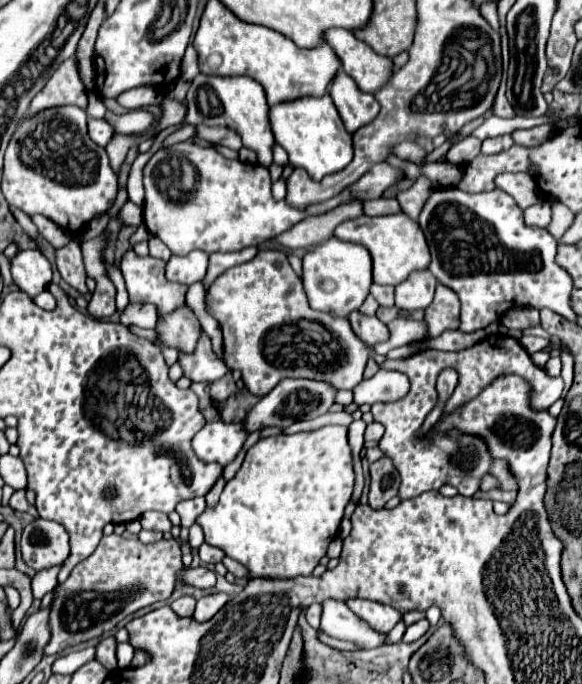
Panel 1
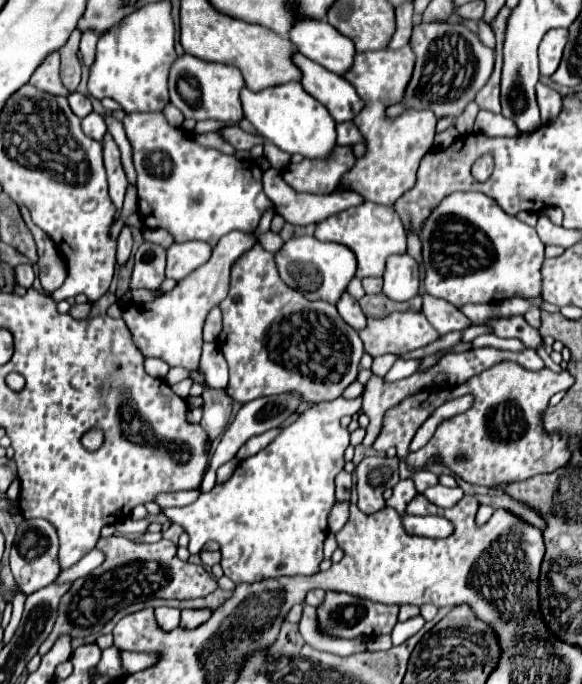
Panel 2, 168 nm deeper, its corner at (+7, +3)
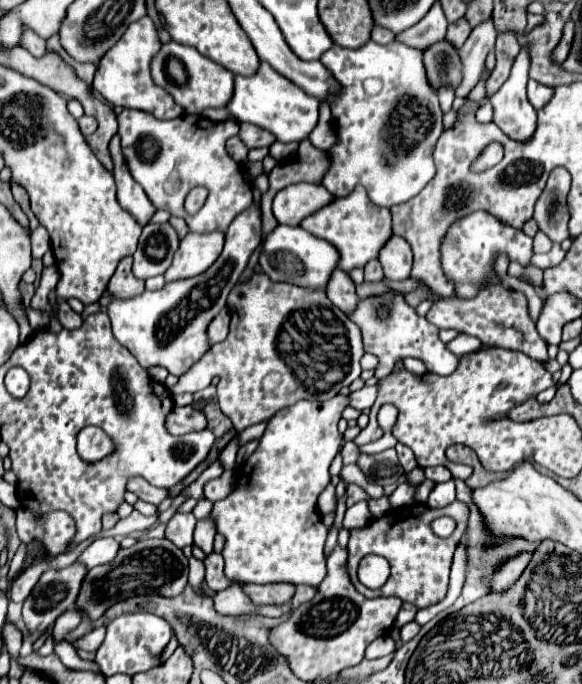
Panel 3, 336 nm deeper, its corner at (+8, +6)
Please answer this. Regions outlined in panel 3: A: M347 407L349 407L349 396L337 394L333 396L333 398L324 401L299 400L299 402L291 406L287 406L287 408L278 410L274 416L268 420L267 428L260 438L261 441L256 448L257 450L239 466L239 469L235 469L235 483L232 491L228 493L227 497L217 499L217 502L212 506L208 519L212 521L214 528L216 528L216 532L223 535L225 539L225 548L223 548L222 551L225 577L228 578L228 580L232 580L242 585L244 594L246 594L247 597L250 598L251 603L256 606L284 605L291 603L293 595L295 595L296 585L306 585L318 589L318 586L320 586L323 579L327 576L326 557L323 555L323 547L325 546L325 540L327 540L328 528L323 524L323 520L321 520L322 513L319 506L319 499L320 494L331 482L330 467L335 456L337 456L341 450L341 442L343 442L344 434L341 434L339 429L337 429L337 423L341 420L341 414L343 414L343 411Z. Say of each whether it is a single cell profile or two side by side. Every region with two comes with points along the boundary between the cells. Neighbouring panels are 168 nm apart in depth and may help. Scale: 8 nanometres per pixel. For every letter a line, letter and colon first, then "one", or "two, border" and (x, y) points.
A: two, border (242, 585), (248, 582), (256, 584), (289, 582), (295, 585)

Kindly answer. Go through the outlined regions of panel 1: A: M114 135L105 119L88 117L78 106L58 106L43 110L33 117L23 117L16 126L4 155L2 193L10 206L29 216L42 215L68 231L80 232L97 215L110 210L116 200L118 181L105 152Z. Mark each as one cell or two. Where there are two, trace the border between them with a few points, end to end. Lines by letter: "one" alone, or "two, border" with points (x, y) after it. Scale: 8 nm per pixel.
A: two, border (88, 117), (88, 137), (96, 145), (104, 147)

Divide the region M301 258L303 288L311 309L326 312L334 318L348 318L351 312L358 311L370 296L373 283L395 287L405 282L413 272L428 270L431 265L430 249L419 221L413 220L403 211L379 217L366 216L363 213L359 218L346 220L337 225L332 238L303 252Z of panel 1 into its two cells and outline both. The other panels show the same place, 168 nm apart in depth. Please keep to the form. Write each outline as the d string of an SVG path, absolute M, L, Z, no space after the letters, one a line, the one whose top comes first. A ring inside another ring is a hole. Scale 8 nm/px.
M403 211L398 214L371 217L365 213L359 218L346 220L334 230L336 238L365 246L372 259L373 283L384 286L397 286L405 282L410 274L428 270L431 265L431 253L419 221L413 220Z
M333 235L320 246L303 252L301 258L304 293L312 310L326 312L334 318L348 318L370 296L373 285L372 259L365 246L340 241L340 238Z

